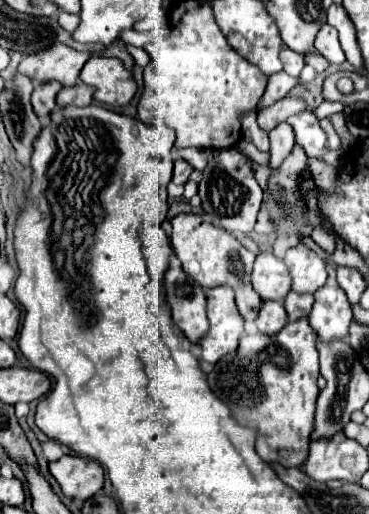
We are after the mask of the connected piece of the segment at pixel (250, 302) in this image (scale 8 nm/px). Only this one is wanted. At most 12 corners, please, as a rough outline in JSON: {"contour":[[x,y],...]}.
{"contour":[[197,214],[171,220],[171,246],[205,290],[235,290],[243,320],[261,298],[255,256]]}

